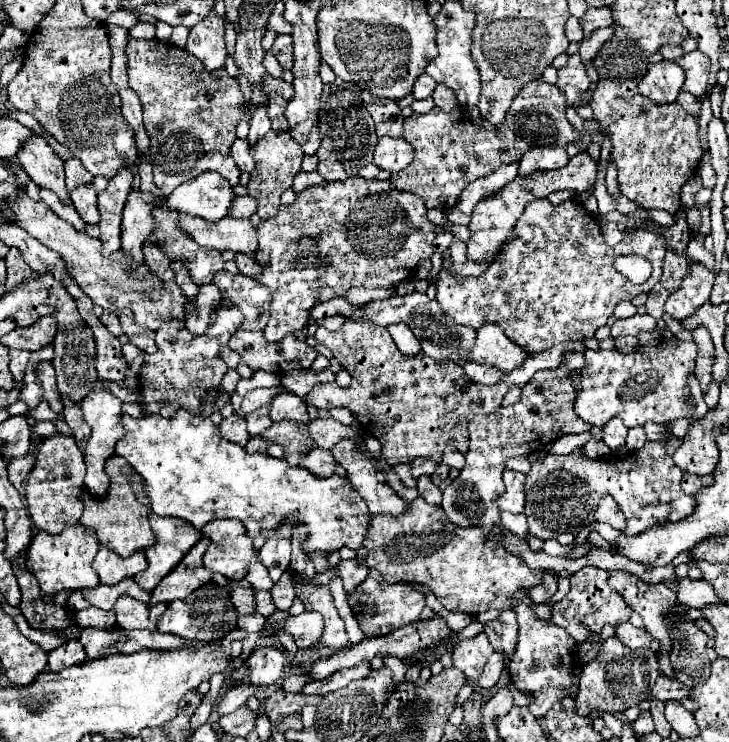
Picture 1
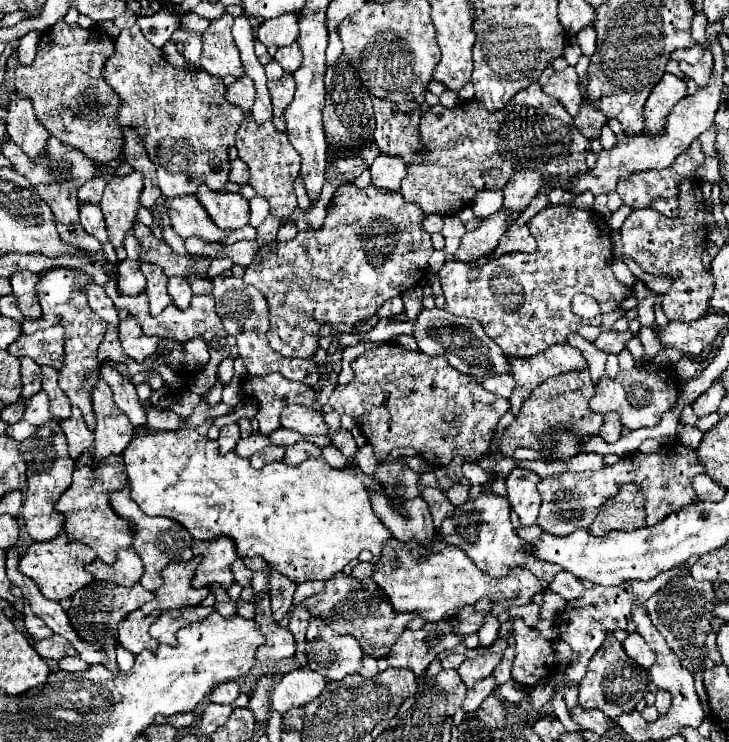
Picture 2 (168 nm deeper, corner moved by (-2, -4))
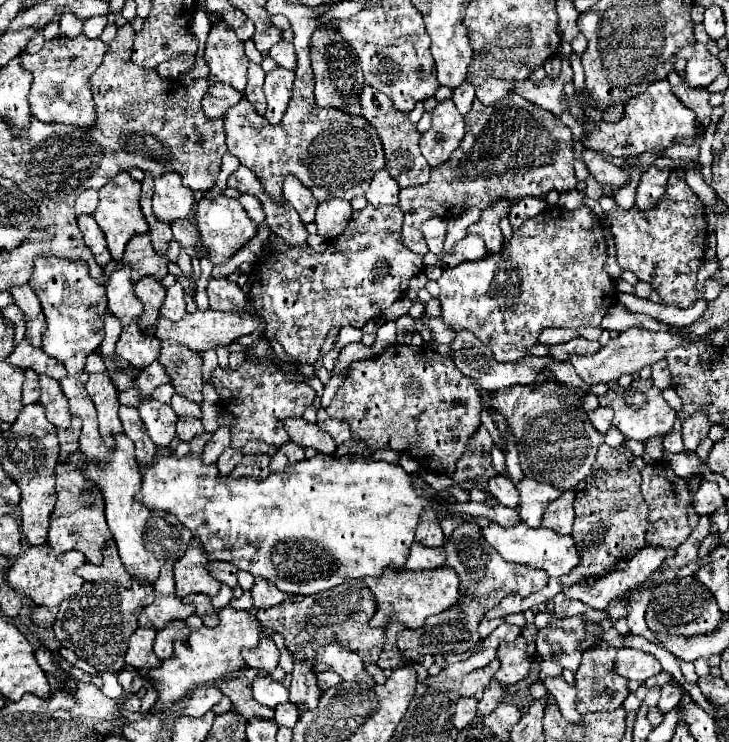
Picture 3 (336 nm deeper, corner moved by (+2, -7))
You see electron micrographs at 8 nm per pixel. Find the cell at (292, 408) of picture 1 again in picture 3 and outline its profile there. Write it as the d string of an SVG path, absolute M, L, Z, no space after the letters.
M290 418L284 424L288 436L292 442L296 442L302 448L314 446L322 454L334 454L336 444L328 432L324 432L318 424L312 424L304 418Z

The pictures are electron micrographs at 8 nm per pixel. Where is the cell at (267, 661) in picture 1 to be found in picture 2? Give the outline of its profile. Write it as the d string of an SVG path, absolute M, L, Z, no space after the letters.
M270 675L262 677L258 681L256 691L250 697L248 709L254 713L256 723L260 723L260 725L264 725L268 721L268 711L270 711L270 695L268 695L268 691L270 691L270 685L272 685L272 677Z

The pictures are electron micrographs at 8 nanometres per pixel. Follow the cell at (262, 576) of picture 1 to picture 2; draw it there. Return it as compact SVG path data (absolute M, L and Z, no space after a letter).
M238 559L234 561L234 567L232 567L232 573L234 573L234 581L240 583L242 587L250 587L250 579L252 579L252 571L246 569L244 561Z

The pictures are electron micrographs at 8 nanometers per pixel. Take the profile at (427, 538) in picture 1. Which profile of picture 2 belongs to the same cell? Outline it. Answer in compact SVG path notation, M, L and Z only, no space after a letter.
M398 539L386 541L372 579L384 589L396 613L418 613L424 621L444 621L466 605L474 605L480 597L490 597L494 603L490 615L500 617L514 605L530 603L534 593L548 591L548 583L536 579L528 569L516 569L508 577L490 579L460 549L444 541L434 541L430 553L422 553L422 545L414 545L414 541L410 545L402 545Z

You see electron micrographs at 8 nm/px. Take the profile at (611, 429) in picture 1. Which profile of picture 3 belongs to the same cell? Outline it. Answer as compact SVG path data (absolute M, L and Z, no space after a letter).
M600 406L598 410L590 412L588 418L590 418L590 422L594 424L594 428L596 428L600 434L606 434L606 432L610 430L610 426L612 426L612 408L602 408L602 406Z

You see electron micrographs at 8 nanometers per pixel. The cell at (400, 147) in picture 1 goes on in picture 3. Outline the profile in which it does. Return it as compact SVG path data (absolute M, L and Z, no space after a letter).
M386 168L378 170L374 180L370 180L370 188L366 190L366 200L376 208L386 204L398 204L398 182L386 172Z

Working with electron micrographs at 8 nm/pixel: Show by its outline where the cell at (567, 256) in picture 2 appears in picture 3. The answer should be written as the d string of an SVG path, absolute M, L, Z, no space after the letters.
M586 204L576 210L552 206L536 218L526 220L498 254L488 254L482 260L462 262L454 268L446 268L438 280L442 320L454 330L472 330L484 344L488 344L498 362L518 362L526 358L530 348L538 344L538 336L544 328L600 326L608 306L616 298L616 288L604 270L606 240L602 226L594 224L600 224L600 220Z

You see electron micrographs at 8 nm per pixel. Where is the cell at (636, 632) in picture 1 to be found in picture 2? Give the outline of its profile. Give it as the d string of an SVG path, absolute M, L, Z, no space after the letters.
M630 633L630 635L626 637L626 641L622 643L622 647L624 647L624 651L628 653L628 657L634 659L634 661L636 661L640 667L644 667L644 669L650 669L650 667L654 665L654 661L656 661L656 653L648 649L648 645L646 645L646 641L642 639L640 633Z

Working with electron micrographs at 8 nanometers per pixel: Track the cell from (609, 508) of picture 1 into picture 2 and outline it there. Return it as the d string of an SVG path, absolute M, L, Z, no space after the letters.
M622 487L598 513L590 525L592 535L606 535L610 531L634 531L646 527L646 497L634 487Z

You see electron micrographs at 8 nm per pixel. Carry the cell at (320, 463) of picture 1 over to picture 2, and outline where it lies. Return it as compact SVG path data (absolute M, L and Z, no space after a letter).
M298 441L298 443L286 447L284 463L288 463L288 465L300 465L302 461L306 461L310 457L320 457L320 447L308 443L308 441Z

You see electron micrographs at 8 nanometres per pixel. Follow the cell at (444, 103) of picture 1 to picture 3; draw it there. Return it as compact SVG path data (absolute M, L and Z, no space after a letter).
M442 100L432 112L432 126L420 138L420 150L430 166L438 166L464 138L464 118L452 100Z

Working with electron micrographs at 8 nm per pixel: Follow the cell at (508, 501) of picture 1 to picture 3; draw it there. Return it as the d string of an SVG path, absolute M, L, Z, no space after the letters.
M522 478L520 482L516 482L516 490L520 494L520 504L516 508L518 516L530 528L540 526L542 514L548 508L548 504L562 494L558 492L558 488L530 480L530 478Z

